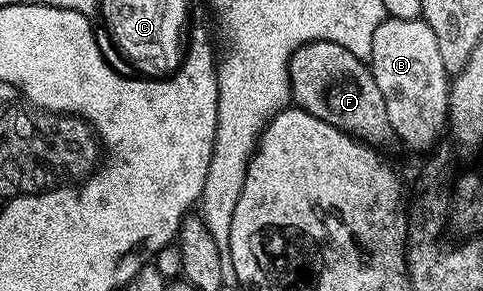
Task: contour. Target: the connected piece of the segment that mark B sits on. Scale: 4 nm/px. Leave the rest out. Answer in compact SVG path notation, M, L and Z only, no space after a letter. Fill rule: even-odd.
M385 17L377 25L377 33L373 33L373 49L369 66L377 81L377 89L381 89L381 97L385 97L385 109L389 113L389 125L395 131L395 139L415 151L430 152L436 146L439 134L444 134L447 127L447 92L449 90L449 73L445 69L445 61L441 61L441 53L437 49L437 37L433 29L423 18L392 19Z

